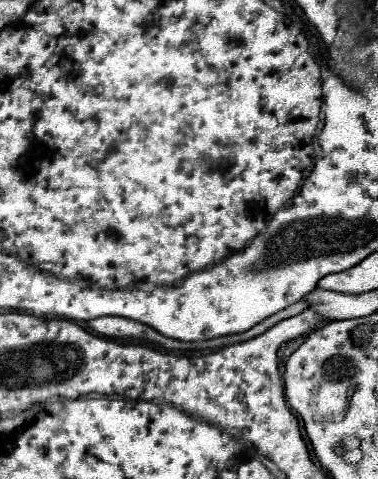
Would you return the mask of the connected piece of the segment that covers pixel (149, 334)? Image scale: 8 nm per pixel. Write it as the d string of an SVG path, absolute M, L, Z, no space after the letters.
M303 299L303 301L297 301L295 305L289 305L287 309L283 309L283 313L275 313L275 317L267 317L267 321L261 321L259 325L255 325L255 329L249 329L245 333L237 333L237 335L227 335L227 337L219 337L219 339L207 339L207 341L193 341L193 343L185 343L185 341L171 341L167 337L163 337L161 333L155 333L155 329L147 329L147 325L139 325L139 321L127 321L123 317L99 317L95 321L89 321L89 327L97 333L97 335L103 335L107 339L117 339L117 341L139 341L139 343L149 343L149 345L155 345L159 349L167 349L167 351L201 351L201 349L217 349L217 347L227 347L227 345L233 345L233 343L241 343L241 341L247 341L247 339L253 339L261 333L265 333L267 329L271 329L273 325L277 325L279 321L287 319L287 317L295 317L299 315L301 311L305 311L309 307L309 301Z

